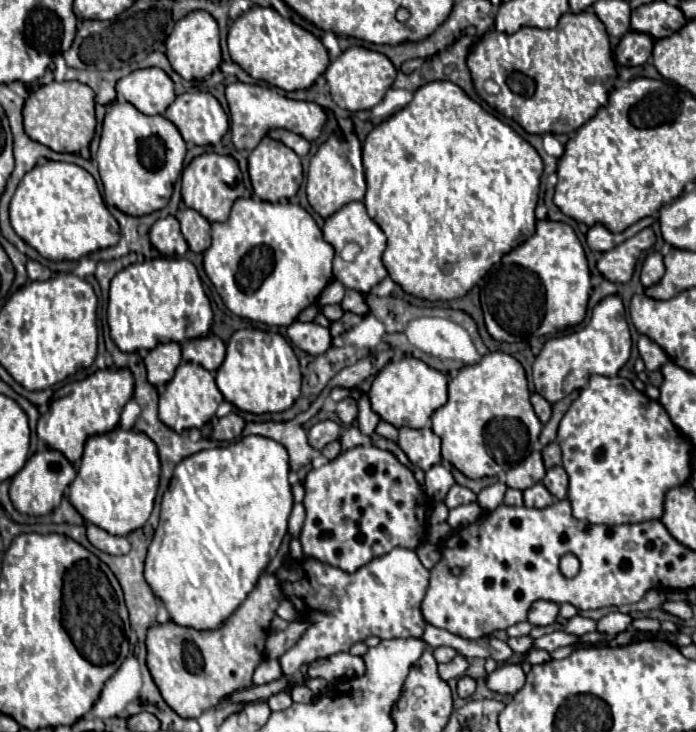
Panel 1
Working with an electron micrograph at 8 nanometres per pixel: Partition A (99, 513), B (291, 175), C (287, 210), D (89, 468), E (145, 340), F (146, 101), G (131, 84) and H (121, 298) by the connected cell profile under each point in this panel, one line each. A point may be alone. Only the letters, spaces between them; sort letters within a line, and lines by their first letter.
A D
B
C
E H
F G

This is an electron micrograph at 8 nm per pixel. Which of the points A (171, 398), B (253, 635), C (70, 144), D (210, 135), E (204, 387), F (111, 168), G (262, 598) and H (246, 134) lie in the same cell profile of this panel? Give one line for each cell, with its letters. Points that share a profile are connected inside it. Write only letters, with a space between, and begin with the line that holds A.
A E
B G
C
D
F
H

